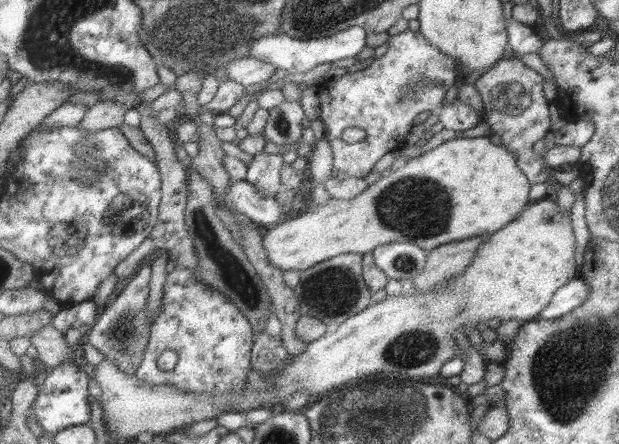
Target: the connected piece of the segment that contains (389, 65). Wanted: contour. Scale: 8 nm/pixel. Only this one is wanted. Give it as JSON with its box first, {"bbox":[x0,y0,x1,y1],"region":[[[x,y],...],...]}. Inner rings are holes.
{"bbox":[317,29,464,180],"region":[[[406,29],[401,34],[388,38],[386,43],[387,52],[381,58],[373,59],[372,64],[363,70],[327,79],[317,86],[318,120],[324,127],[324,137],[330,144],[333,156],[331,177],[336,180],[363,178],[368,175],[380,158],[391,151],[392,146],[401,147],[404,144],[403,136],[413,118],[421,112],[436,112],[443,105],[446,90],[451,86],[458,86],[464,77],[461,66],[451,58],[441,55],[418,31]],[[353,126],[364,130],[365,136],[358,142],[349,144],[341,139],[341,134],[344,128]]]}

